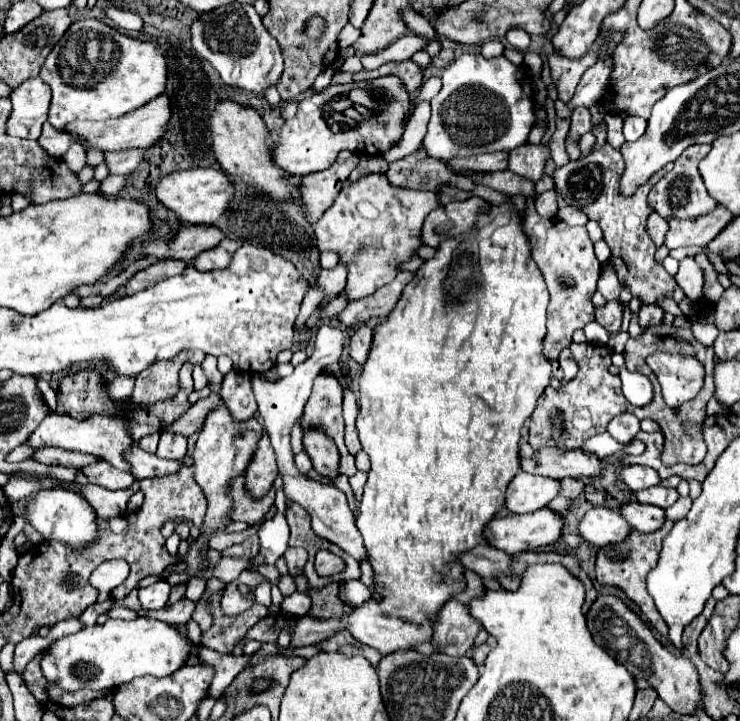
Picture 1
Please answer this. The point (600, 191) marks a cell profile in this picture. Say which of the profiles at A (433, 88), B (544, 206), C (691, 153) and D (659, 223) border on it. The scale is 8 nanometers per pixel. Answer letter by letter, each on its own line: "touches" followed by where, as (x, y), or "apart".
A: apart
B: touches (558, 195)
C: touches (654, 184)
D: touches (648, 232)

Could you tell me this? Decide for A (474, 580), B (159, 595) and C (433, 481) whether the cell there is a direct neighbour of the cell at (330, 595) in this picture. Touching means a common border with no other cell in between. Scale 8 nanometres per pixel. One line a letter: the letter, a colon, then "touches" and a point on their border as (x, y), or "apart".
A: apart
B: apart
C: touches (328, 617)

